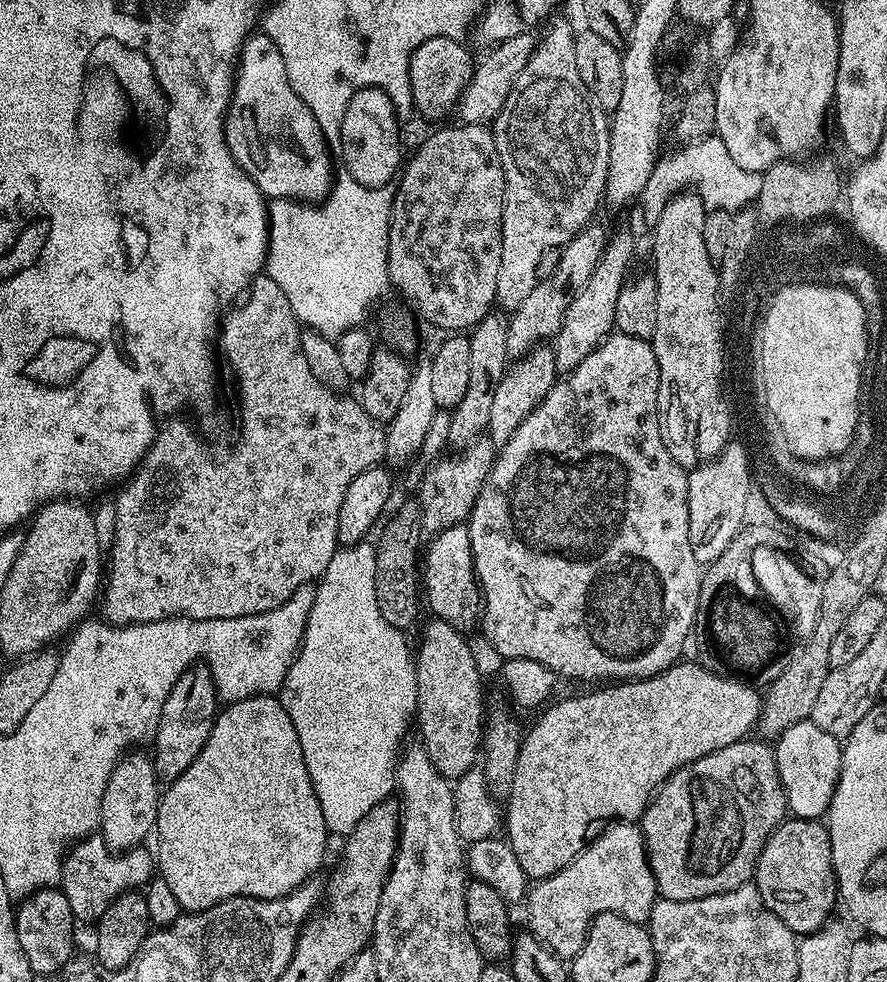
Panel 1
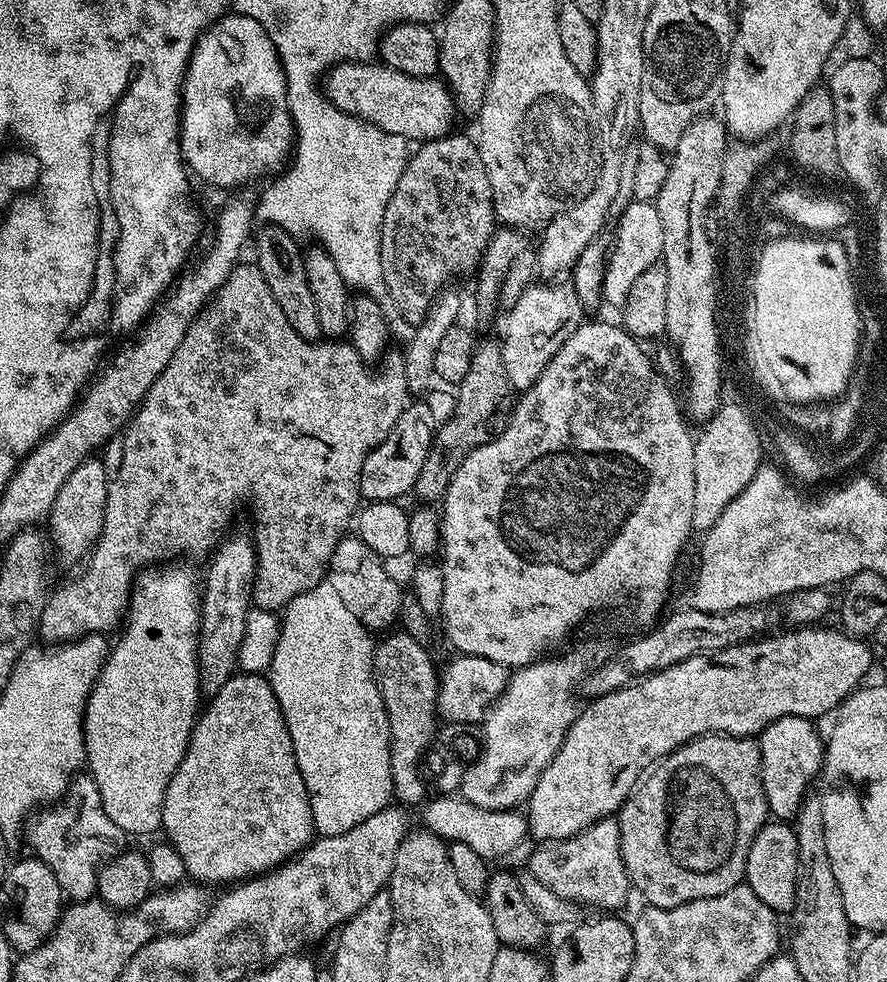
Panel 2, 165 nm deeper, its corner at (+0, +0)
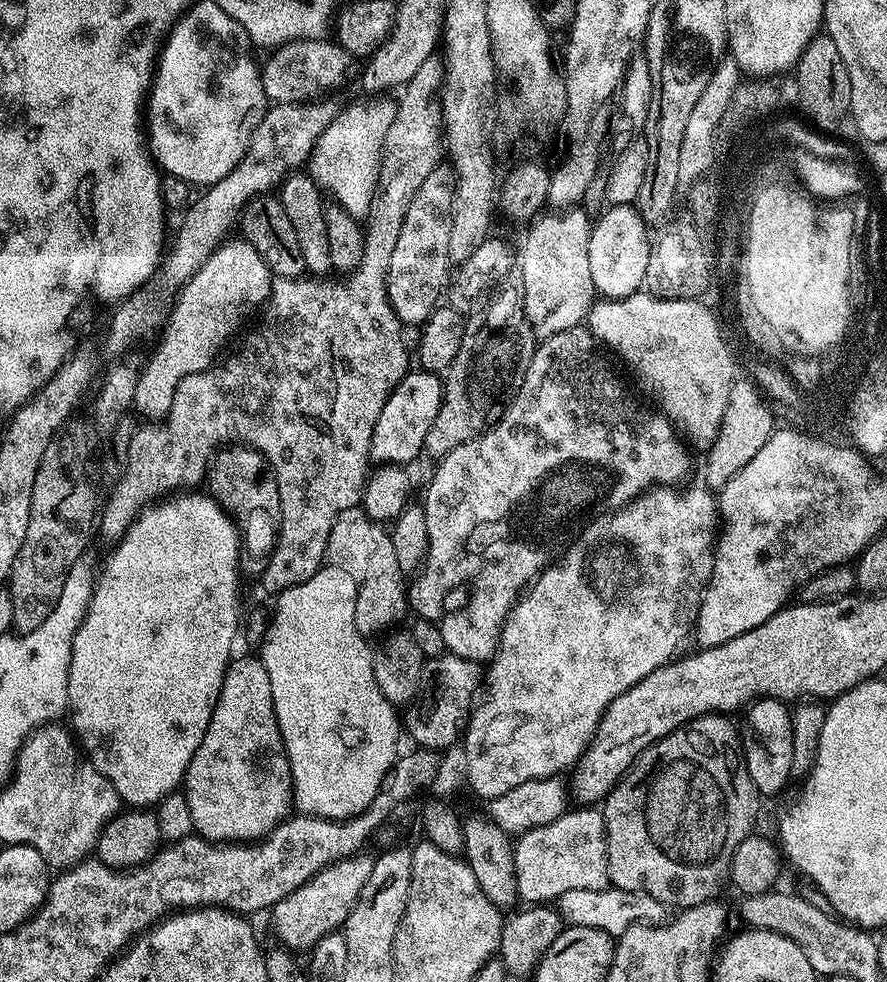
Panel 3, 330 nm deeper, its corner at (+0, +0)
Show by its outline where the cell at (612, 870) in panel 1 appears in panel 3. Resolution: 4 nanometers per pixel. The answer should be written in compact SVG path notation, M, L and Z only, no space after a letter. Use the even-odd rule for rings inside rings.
M596 806L580 807L584 808L573 807L563 812L554 822L531 828L515 837L514 870L518 878L518 897L521 901L525 900L525 905L559 901L560 896L566 894L566 890L602 890L609 887L603 811Z

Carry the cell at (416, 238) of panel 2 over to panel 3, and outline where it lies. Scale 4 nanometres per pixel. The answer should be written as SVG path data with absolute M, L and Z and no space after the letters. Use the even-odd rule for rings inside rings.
M441 166L422 182L422 190L414 194L410 210L398 233L394 255L388 267L388 301L401 325L423 325L433 308L441 303L440 291L450 284L450 268L453 263L450 254L450 226L452 225L452 199L456 189L456 174L451 167Z

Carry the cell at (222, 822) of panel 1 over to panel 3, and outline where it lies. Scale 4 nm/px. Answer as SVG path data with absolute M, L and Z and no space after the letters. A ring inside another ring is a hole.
M255 655L239 656L229 663L212 721L182 781L195 835L213 842L263 840L294 808L292 771L274 714L270 674Z

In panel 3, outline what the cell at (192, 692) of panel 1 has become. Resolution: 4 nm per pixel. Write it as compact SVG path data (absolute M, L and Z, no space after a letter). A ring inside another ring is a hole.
M225 446L208 464L206 492L236 523L246 555L242 564L256 574L263 573L280 535L280 495L278 482L268 459L247 446Z

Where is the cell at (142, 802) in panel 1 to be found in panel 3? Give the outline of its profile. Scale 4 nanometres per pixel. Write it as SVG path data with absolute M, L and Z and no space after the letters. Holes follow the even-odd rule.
M172 494L167 498L161 498L148 505L143 512L136 515L136 519L132 521L132 525L119 540L115 541L112 553L108 557L103 557L102 563L98 568L98 575L95 577L94 583L91 585L92 592L88 596L88 608L84 611L84 621L78 626L78 630L74 634L74 642L72 643L72 653L70 654L70 674L68 675L68 712L72 716L71 731L74 733L75 739L78 741L79 747L82 749L83 755L90 759L91 767L96 768L101 774L109 780L114 786L114 790L118 790L121 801L128 806L155 806L169 796L171 792L177 791L181 787L185 774L188 772L190 762L194 758L194 754L198 750L198 746L202 742L202 738L206 734L206 730L212 721L214 714L214 706L220 697L220 691L224 685L224 675L228 669L230 661L233 659L234 651L232 647L236 644L236 631L241 631L242 616L240 620L240 572L242 573L242 545L240 543L240 531L236 529L236 523L231 516L207 494L201 496L192 496L196 494Z

